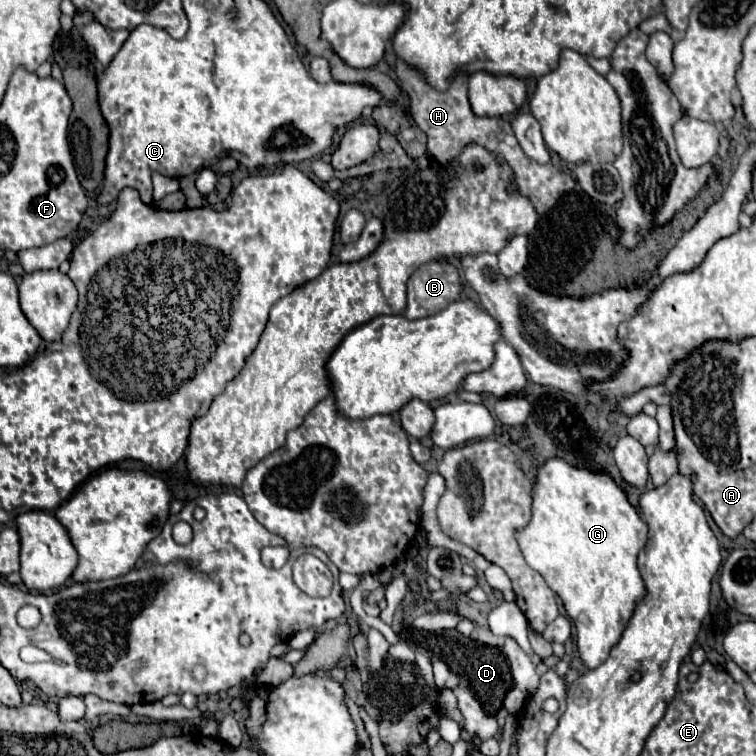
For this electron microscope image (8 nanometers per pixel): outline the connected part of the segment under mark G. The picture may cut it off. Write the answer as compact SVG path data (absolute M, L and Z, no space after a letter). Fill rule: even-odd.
M555 457L541 469L533 487L533 517L529 525L517 531L517 541L529 567L533 567L547 585L561 597L567 615L577 629L577 651L587 669L599 667L611 647L621 639L637 603L645 597L647 589L637 569L637 555L645 547L647 527L635 507L627 501L625 493L605 473L593 473L581 467L571 467L567 461Z

